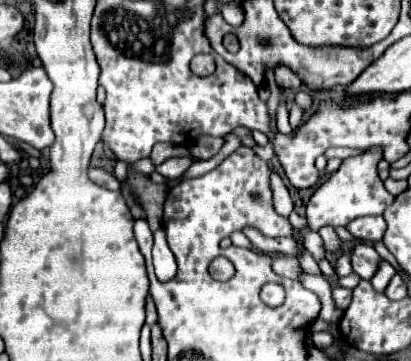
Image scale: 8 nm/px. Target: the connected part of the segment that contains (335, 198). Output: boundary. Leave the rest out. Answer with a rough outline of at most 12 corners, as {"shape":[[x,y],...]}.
{"shape":[[381,148],[343,160],[311,196],[307,227],[347,226],[395,200]]}

